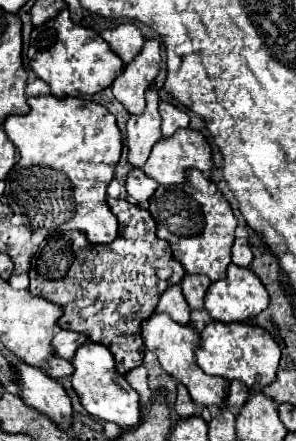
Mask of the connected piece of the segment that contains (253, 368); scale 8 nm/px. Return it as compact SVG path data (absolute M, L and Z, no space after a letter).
M216 322L216 324L208 324L200 332L200 346L196 348L196 360L198 360L198 366L206 374L220 376L224 380L234 380L234 382L230 382L226 408L236 416L240 412L242 404L246 404L246 400L250 396L250 388L254 388L254 386L264 388L276 380L276 370L278 370L278 362L280 362L280 346L260 326L242 324L242 322L236 322L236 324Z

